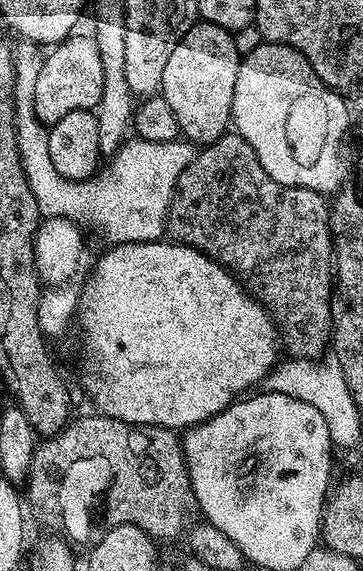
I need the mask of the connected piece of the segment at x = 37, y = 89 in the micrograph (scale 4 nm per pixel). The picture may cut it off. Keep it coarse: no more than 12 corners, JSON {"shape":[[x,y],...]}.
{"shape":[[75,33],[49,51],[34,85],[51,127],[97,108],[104,67],[96,41]]}

